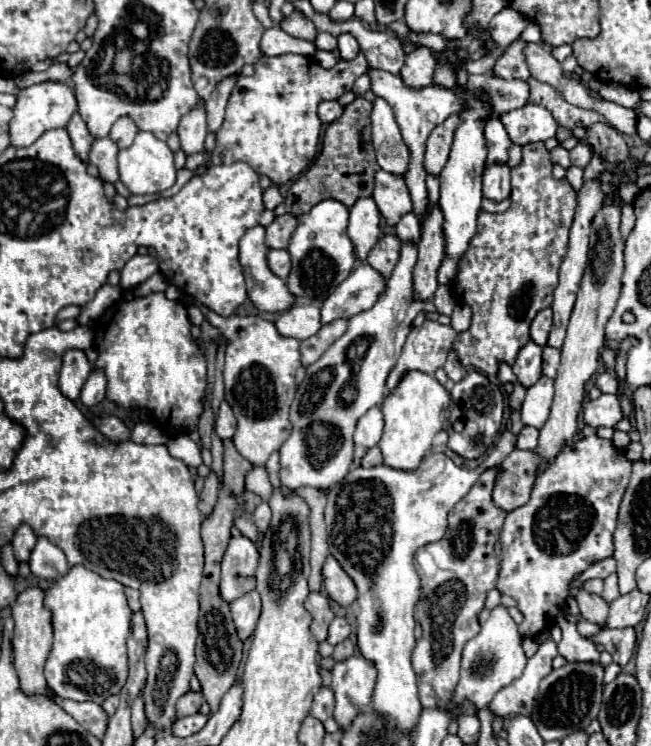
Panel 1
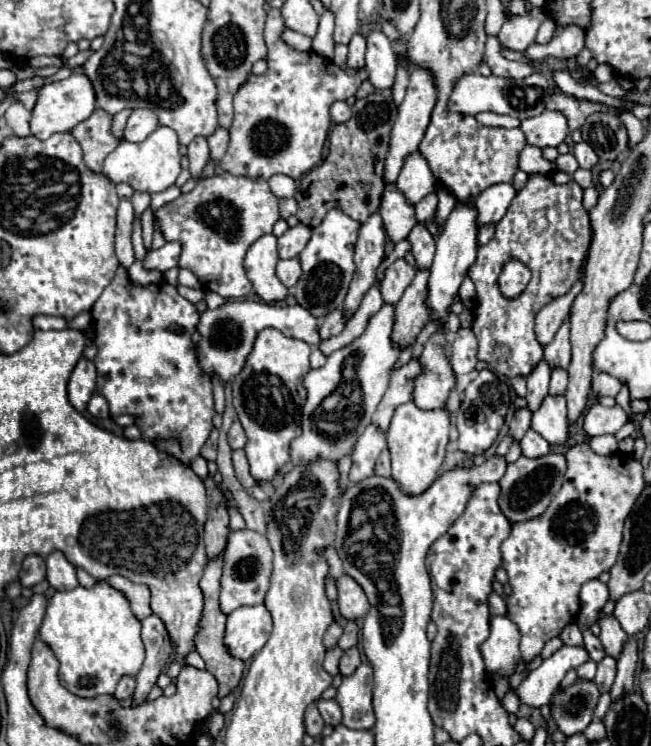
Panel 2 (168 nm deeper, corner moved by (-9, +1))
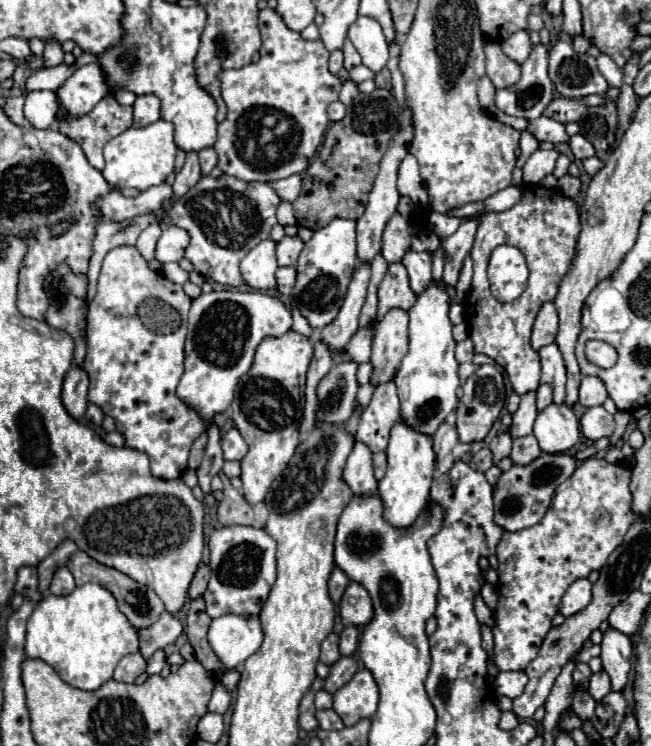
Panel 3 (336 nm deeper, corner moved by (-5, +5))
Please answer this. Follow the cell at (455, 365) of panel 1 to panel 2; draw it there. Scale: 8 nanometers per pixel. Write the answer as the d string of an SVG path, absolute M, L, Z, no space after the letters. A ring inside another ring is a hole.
M459 329L451 341L451 367L455 375L463 375L477 365L477 339L471 329Z

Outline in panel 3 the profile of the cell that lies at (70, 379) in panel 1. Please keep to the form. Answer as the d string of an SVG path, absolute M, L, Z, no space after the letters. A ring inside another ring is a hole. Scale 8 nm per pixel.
M73 365L63 381L61 399L63 399L67 413L77 421L85 415L85 409L89 405L87 403L87 387L89 387L89 377L85 375L85 371L81 367Z

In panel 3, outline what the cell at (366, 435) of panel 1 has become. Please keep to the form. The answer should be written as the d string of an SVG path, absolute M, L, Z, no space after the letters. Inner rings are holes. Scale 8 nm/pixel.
M357 441L343 469L343 481L351 487L353 495L375 495L377 493L377 481L373 477L371 459L373 459L373 453L369 451L369 447Z

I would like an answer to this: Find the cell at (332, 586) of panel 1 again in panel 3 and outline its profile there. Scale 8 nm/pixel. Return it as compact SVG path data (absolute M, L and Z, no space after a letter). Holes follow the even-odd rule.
M349 583L341 599L343 625L363 627L371 621L371 615L373 615L373 605L371 605L371 597L367 595L367 591L359 587L359 583Z

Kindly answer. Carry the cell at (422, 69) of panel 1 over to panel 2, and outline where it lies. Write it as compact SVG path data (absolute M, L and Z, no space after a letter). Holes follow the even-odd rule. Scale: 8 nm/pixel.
M415 67L411 71L407 95L399 107L399 115L397 115L397 121L391 131L391 143L389 143L389 153L387 153L387 161L385 161L385 183L395 183L399 169L403 165L403 159L409 153L417 151L417 147L423 139L423 131L427 129L427 123L431 119L433 107L435 107L435 83L431 83L431 71L427 71L427 67Z

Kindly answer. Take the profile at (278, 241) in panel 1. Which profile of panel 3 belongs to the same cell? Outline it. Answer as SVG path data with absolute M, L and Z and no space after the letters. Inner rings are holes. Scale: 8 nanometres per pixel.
M285 237L277 243L277 261L281 267L295 267L297 257L303 249L303 241L299 237Z

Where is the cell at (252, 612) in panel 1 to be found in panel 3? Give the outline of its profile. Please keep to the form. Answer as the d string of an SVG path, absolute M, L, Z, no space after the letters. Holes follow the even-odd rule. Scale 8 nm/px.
M223 615L211 621L207 639L219 661L233 669L261 647L263 631L257 617Z

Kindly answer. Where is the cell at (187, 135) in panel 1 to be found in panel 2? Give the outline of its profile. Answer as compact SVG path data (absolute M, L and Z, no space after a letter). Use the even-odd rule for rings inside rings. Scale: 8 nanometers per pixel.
M193 139L189 143L189 171L193 177L201 175L201 169L205 167L207 159L209 159L209 147L207 147L207 139Z

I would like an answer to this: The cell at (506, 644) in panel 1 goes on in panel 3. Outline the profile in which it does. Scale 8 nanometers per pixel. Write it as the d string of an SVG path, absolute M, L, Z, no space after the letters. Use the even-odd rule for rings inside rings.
M479 597L475 599L475 615L477 615L479 623L485 623L485 625L493 627L493 613L491 613L491 609L485 605L485 601L479 599Z

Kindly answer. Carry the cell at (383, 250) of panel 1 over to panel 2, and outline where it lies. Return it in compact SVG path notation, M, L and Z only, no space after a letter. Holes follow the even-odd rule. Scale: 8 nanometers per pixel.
M397 259L387 271L385 271L385 279L381 281L381 295L385 303L397 303L403 295L403 291L407 289L407 285L413 281L415 277L415 269L405 261L405 259Z

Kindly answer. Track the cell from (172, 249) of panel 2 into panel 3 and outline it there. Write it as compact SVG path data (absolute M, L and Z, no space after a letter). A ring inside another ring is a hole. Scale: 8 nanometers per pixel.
M165 225L163 235L157 243L155 259L159 259L161 263L181 261L185 249L187 249L187 243L189 243L187 231L183 231L181 227L175 227L175 225Z

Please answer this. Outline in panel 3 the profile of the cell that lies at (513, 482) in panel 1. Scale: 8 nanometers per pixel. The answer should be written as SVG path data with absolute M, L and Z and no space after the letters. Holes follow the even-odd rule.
M541 455L533 463L521 467L513 465L509 471L505 471L493 491L493 501L495 501L495 523L499 523L501 529L505 531L521 531L527 529L543 519L551 505L551 497L555 489L567 481L577 467L577 461L567 455Z

